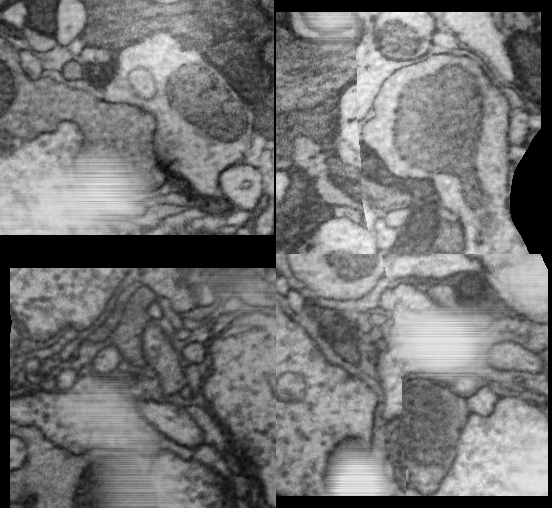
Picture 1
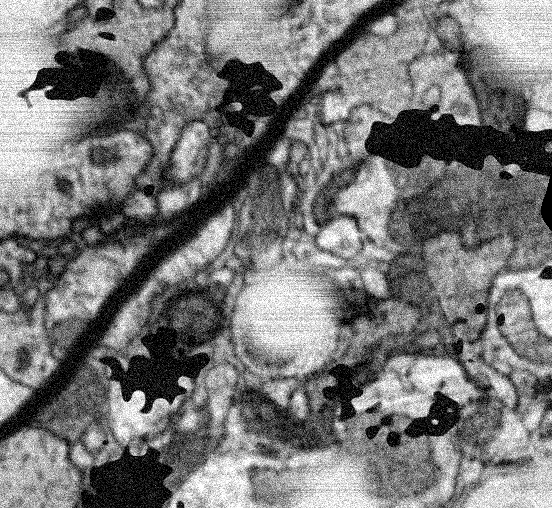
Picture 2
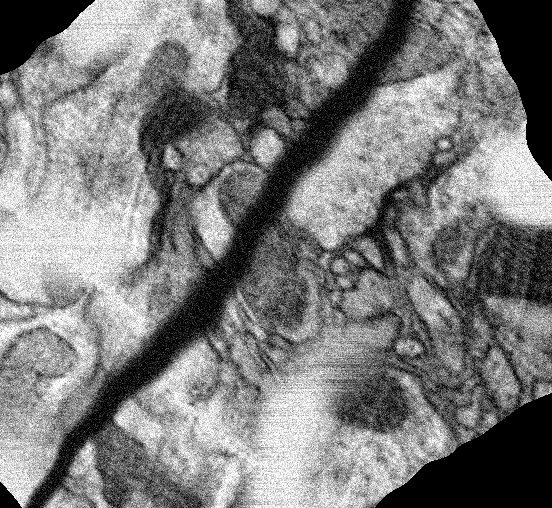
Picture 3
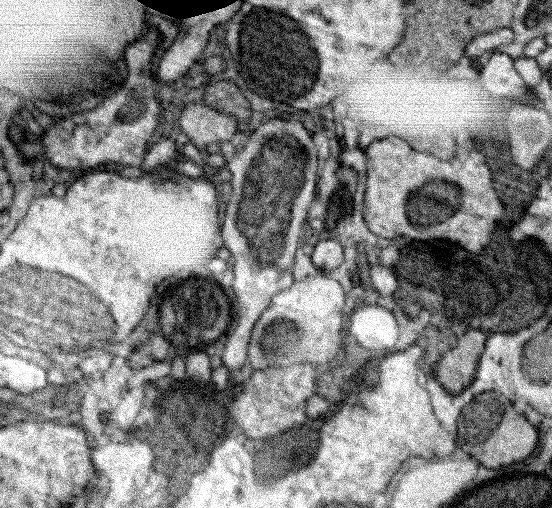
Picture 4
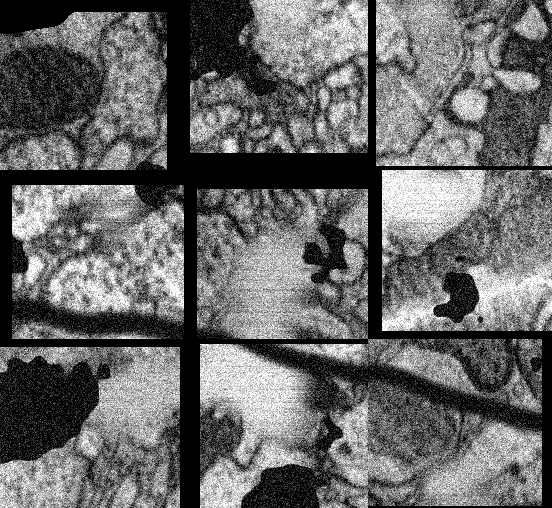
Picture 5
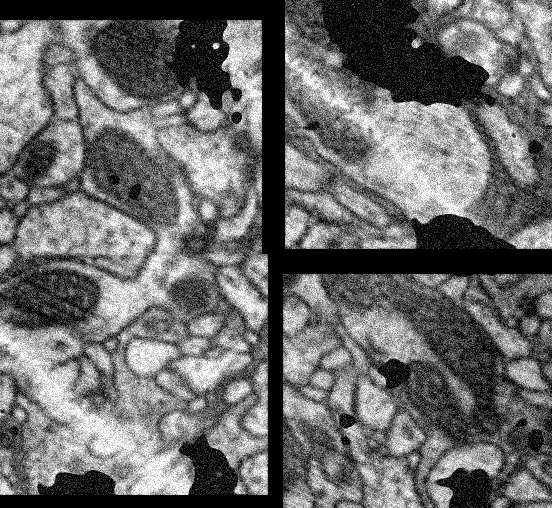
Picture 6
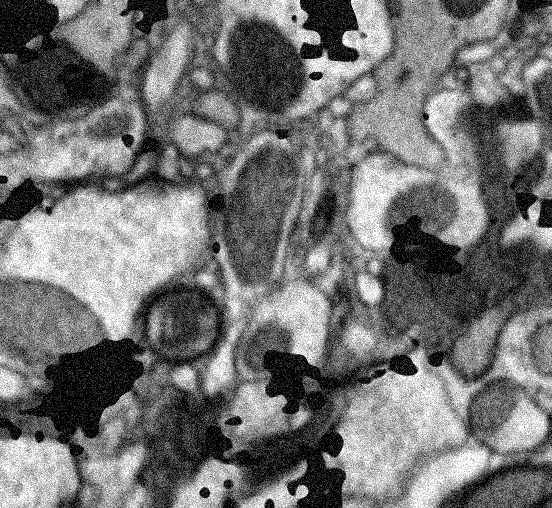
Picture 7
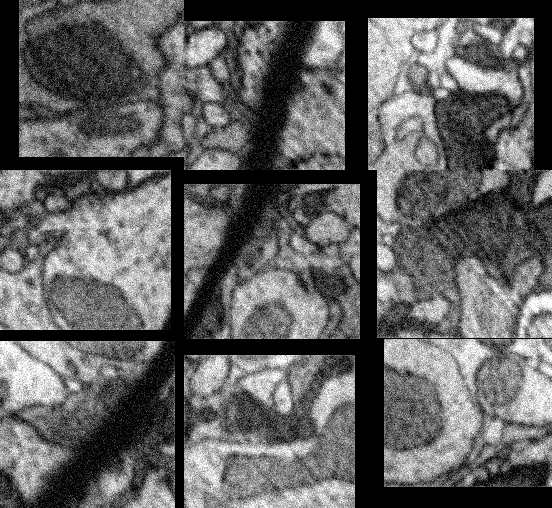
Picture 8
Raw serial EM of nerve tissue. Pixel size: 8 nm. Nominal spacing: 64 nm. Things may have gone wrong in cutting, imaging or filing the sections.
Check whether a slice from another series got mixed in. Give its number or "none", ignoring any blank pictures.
6

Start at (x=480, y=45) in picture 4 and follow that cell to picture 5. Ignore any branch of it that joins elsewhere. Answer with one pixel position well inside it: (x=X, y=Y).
(x=478, y=33)

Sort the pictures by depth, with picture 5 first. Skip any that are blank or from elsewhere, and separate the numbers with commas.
5, 1, 2, 8, 3, 7, 4

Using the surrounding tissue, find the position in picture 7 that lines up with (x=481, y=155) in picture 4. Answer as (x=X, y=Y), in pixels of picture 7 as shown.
(x=468, y=166)

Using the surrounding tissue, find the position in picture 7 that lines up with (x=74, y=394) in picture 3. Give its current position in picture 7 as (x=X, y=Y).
(x=550, y=296)

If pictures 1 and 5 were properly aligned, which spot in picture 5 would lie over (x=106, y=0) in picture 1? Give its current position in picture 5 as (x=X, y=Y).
(x=535, y=118)

